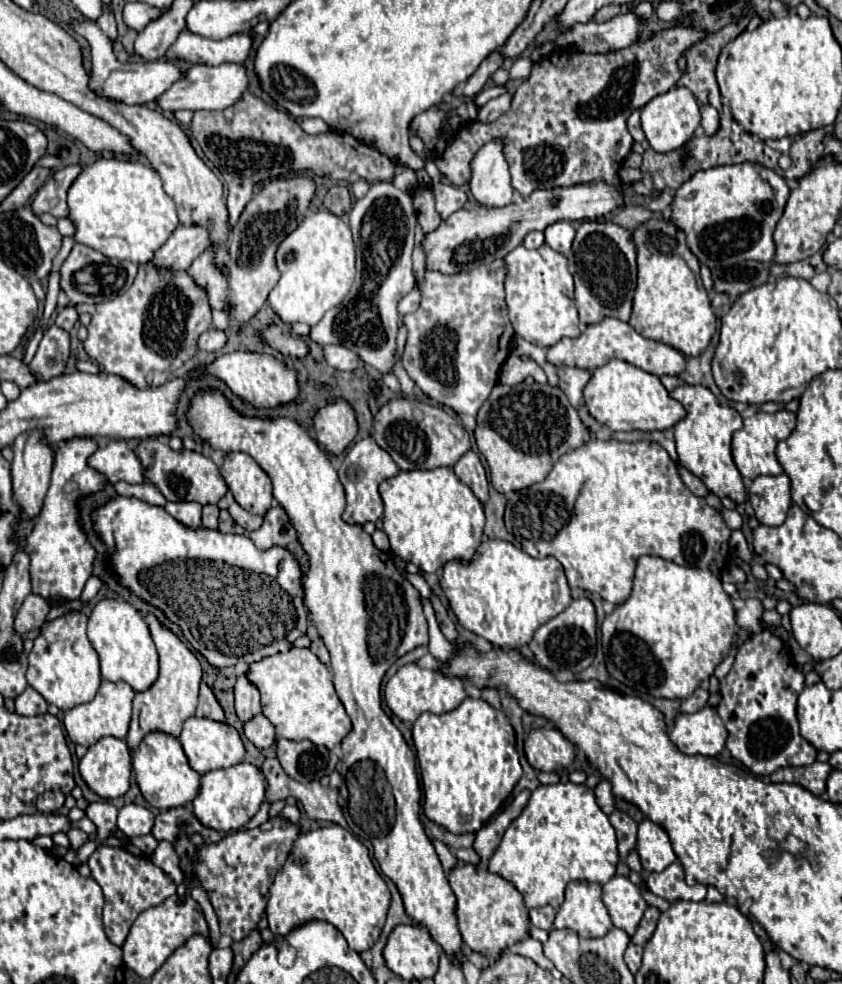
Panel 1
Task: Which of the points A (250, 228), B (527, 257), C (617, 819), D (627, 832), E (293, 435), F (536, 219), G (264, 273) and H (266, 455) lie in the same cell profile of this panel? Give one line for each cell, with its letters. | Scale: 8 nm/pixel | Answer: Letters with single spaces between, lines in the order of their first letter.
A G
B
C D
E H
F

